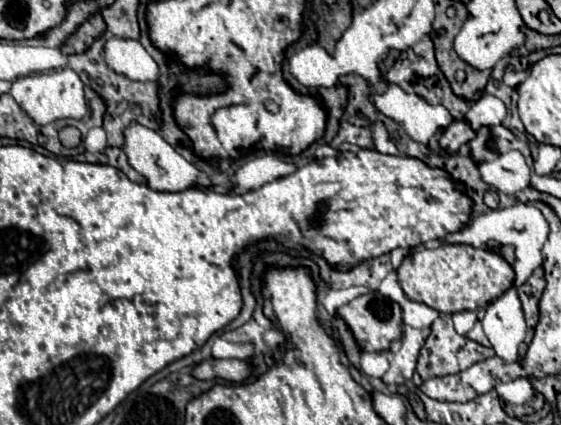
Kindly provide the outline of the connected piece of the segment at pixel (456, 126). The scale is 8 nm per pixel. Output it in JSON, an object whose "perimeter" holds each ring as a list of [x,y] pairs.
{"perimeter":[[[454,120],[440,136],[440,148],[454,154],[454,152],[458,152],[458,148],[462,144],[470,142],[474,136],[476,136],[476,132],[470,128],[470,124],[466,120]]]}

